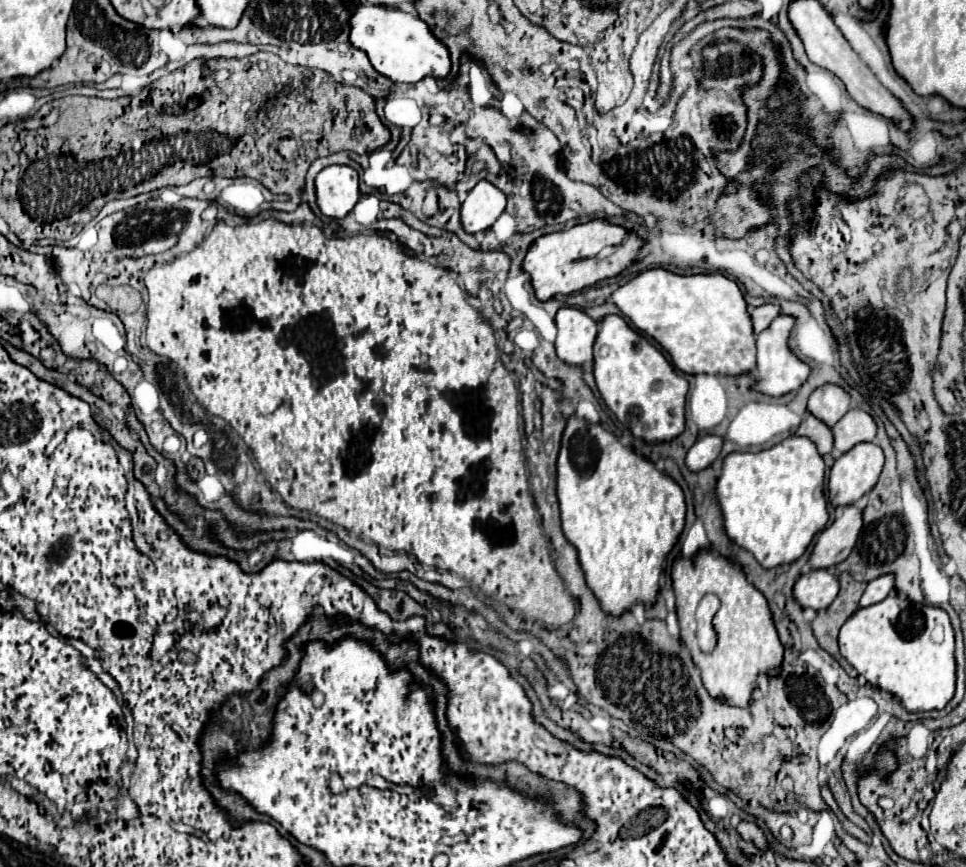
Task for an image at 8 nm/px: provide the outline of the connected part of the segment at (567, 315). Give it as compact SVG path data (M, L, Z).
M561 307L557 313L557 355L573 367L593 365L593 343L599 325L575 307Z

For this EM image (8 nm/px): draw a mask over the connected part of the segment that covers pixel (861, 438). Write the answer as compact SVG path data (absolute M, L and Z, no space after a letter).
M849 409L845 417L831 429L835 437L833 455L843 455L859 443L873 441L877 433L877 425L871 415L861 409Z

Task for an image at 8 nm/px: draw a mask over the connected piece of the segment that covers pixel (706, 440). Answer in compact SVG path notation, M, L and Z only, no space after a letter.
M705 435L705 437L701 437L687 451L687 457L685 457L687 469L693 471L693 473L697 473L697 471L703 471L705 467L709 467L715 461L715 457L719 455L721 445L723 445L723 439L717 437L717 435Z

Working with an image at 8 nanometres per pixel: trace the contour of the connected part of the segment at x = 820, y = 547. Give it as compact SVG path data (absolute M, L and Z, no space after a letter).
M855 505L845 507L835 517L835 521L819 533L817 543L809 555L811 567L829 569L829 567L839 565L841 561L845 561L847 555L851 553L853 545L857 543L861 527L863 527L861 511Z

